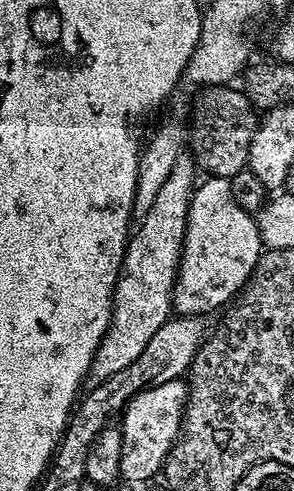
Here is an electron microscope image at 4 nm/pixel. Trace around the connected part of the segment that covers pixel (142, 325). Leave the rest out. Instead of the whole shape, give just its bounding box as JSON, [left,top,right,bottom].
[90,157,198,383]

